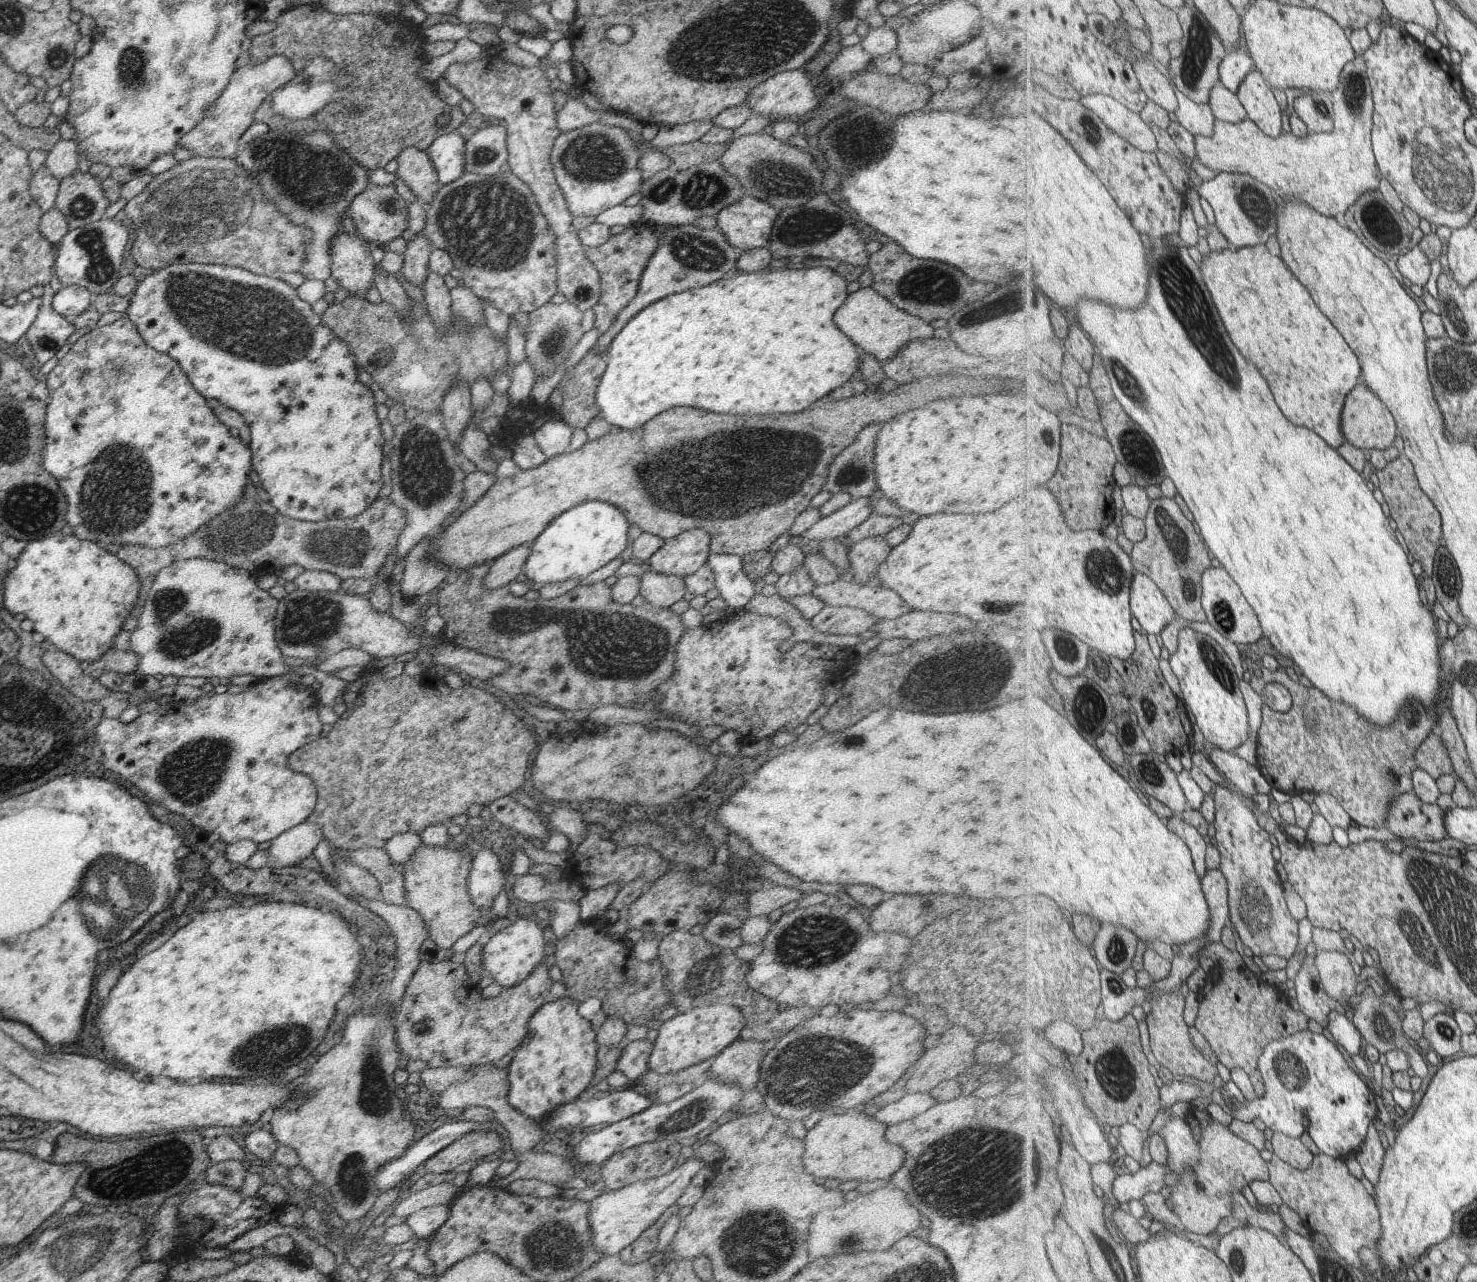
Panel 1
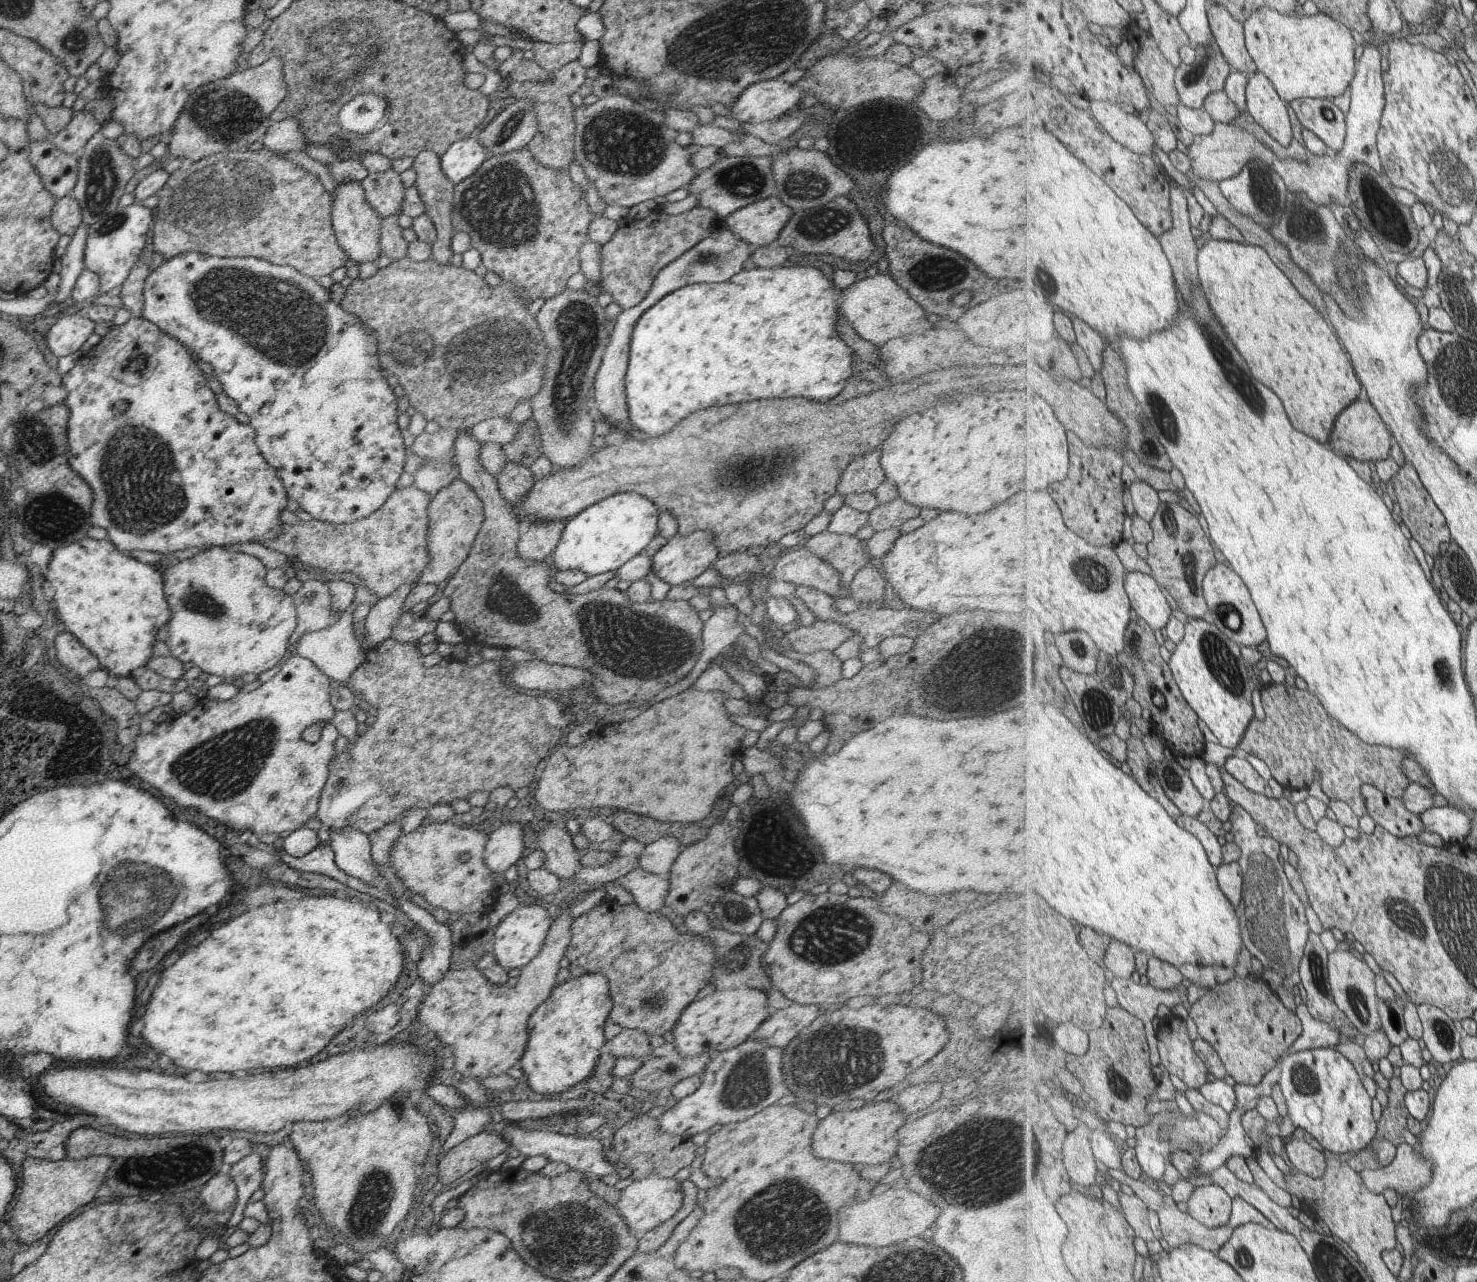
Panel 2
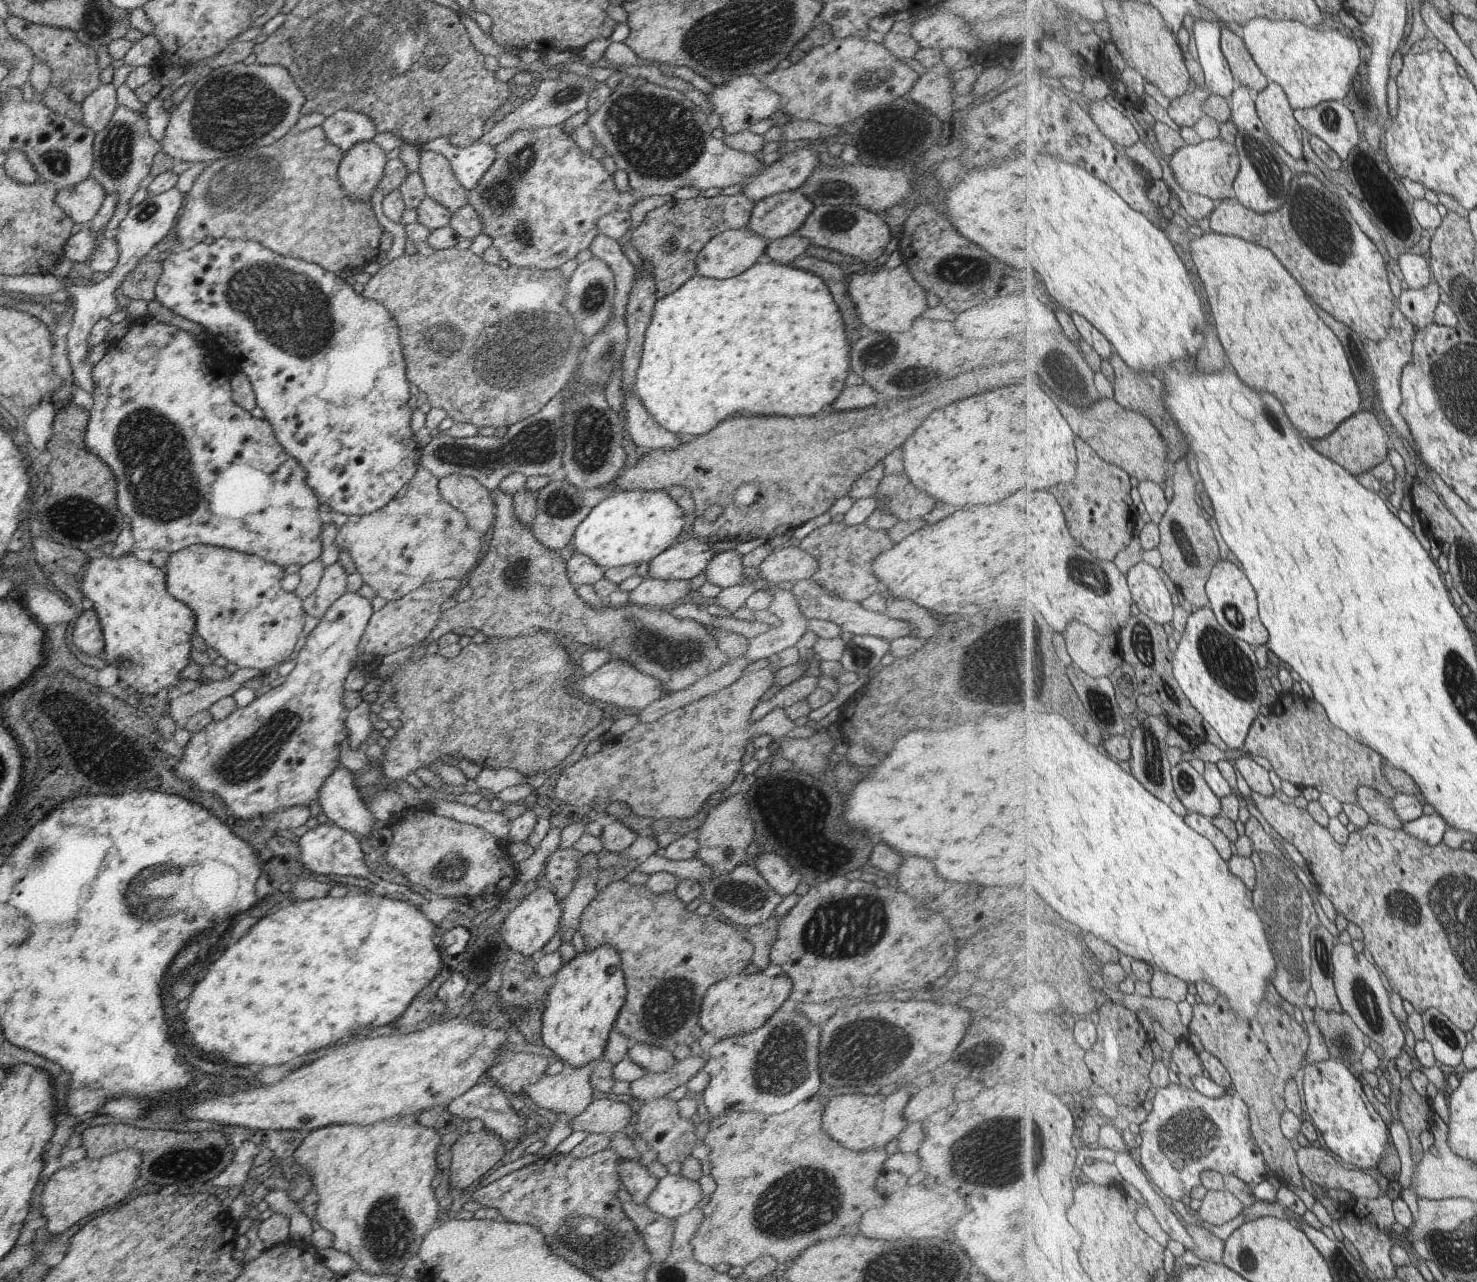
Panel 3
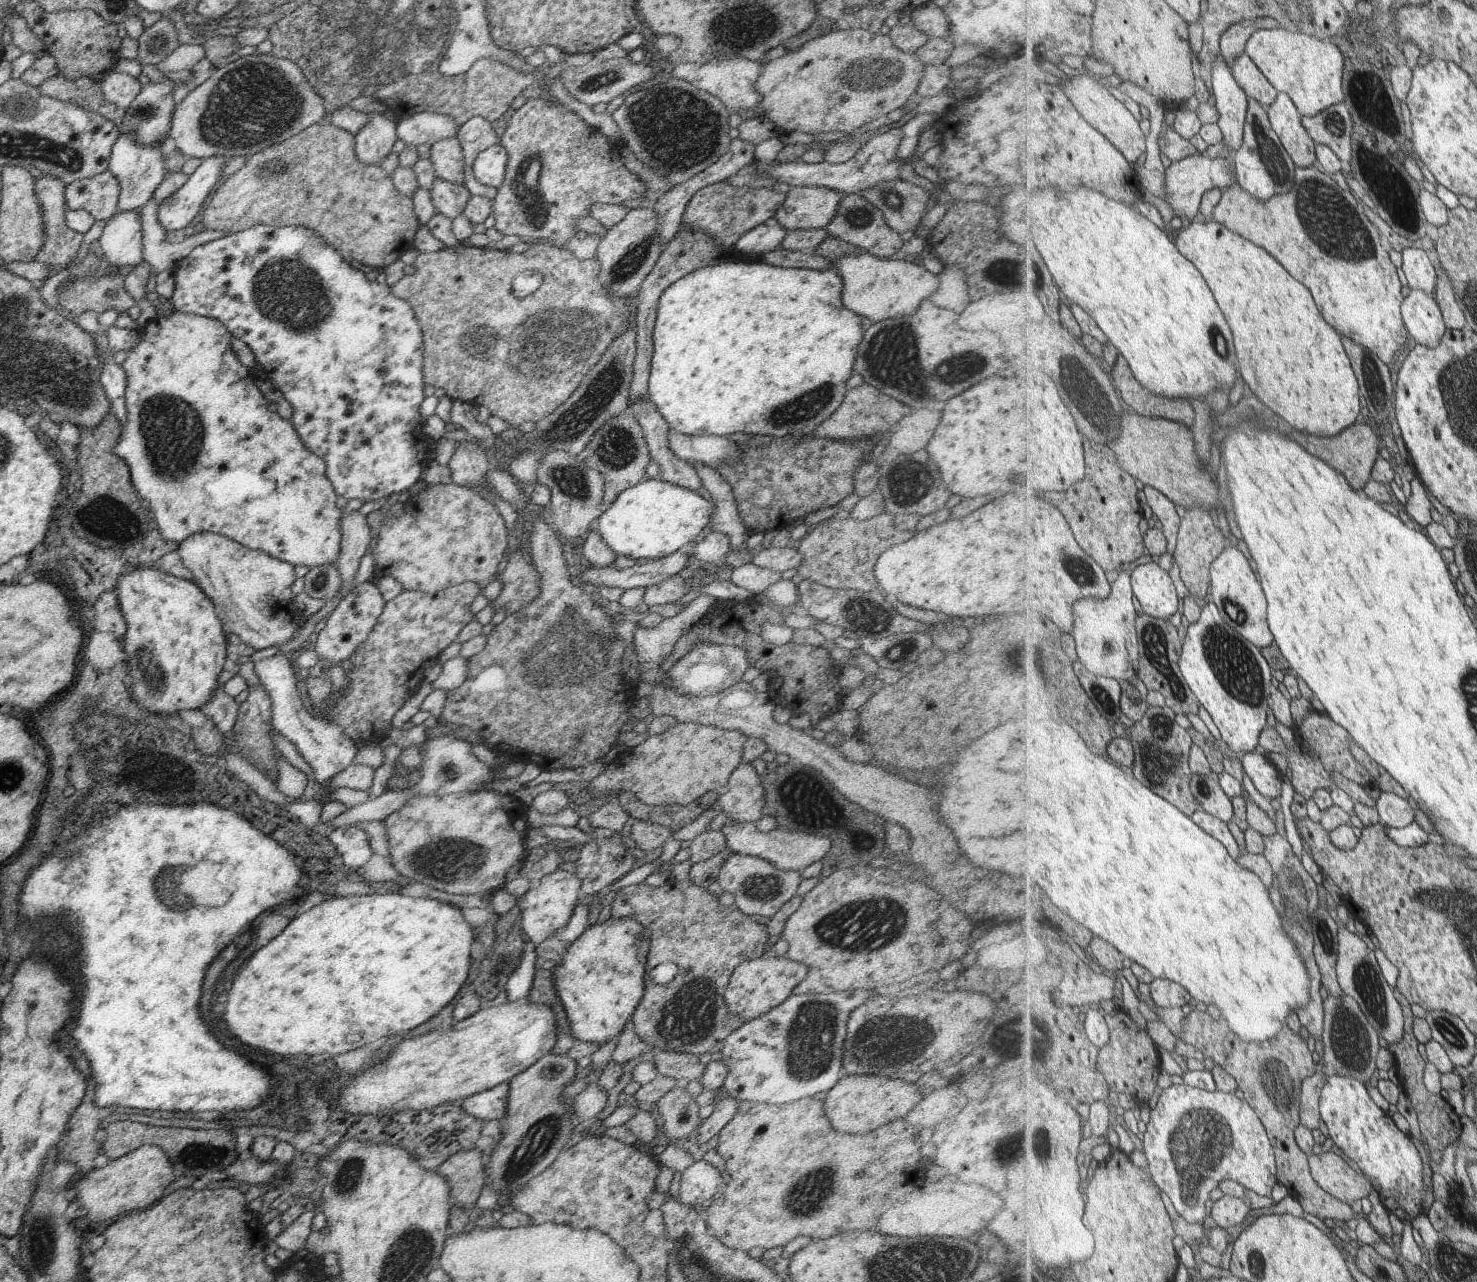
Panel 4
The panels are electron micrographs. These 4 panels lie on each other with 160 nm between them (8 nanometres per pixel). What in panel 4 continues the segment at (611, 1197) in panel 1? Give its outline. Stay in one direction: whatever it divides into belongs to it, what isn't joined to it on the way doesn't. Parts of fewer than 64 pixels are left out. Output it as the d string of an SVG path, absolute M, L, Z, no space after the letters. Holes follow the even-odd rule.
M705 1158L695 1160L688 1168L679 1172L674 1179L672 1191L677 1202L693 1206L705 1202L723 1186L721 1174Z

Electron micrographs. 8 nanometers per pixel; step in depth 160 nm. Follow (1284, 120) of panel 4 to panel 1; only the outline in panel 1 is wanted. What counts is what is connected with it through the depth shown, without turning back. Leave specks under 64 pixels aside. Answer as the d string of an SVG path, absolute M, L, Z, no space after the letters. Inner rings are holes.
M1257 69L1252 71L1241 84L1238 98L1248 113L1248 119L1272 138L1283 133L1283 112L1271 90L1271 85Z

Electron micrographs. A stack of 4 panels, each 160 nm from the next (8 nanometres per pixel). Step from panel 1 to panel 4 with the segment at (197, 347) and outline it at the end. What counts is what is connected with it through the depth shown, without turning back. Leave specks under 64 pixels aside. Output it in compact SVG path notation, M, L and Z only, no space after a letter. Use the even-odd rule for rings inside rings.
M253 225L241 232L223 235L204 245L196 246L177 263L172 276L175 288L169 301L172 302L173 310L214 318L228 330L231 337L238 338L249 347L261 366L267 366L267 374L273 388L279 388L282 397L293 406L291 424L295 432L313 454L324 460L326 477L331 481L332 489L338 496L343 496L346 500L357 498L365 503L406 490L419 479L421 469L426 464L424 458L433 447L431 440L422 432L423 418L419 412L421 401L424 399L424 384L421 381L423 340L412 306L406 300L397 298L386 283L367 280L363 271L352 267L311 227L297 225Z

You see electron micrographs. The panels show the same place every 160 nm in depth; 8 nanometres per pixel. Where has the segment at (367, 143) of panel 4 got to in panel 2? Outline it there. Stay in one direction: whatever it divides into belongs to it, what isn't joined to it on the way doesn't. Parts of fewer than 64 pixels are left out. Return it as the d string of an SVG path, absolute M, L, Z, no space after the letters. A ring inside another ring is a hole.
M355 180L355 182L343 182L343 184L336 185L331 197L330 215L335 242L347 254L347 260L353 260L356 263L355 266L372 262L380 256L379 235L382 222L379 216L371 210L371 206L367 206L360 182Z

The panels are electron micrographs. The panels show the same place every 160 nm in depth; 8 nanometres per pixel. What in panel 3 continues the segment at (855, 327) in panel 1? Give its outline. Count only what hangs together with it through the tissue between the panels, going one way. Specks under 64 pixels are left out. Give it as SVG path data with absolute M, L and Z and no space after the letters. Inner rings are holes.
M903 262L895 268L875 272L867 270L864 274L849 276L846 284L847 294L855 304L861 324L867 326L867 331L887 334L906 331L927 307L924 290L914 281Z

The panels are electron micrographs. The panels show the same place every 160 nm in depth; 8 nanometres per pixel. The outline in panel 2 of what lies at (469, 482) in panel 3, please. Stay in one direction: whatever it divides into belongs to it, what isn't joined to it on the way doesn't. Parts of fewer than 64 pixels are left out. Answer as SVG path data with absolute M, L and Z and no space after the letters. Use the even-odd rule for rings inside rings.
M455 477L445 488L441 488L428 503L428 555L430 560L418 576L417 583L439 584L453 574L468 557L474 538L481 528L484 510L476 493L464 482Z

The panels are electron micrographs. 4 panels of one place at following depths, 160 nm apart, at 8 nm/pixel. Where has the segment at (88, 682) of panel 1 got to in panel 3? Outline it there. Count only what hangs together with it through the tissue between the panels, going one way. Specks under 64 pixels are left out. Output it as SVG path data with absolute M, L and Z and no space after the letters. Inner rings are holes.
M90 605L82 610L74 622L71 644L91 656L101 655L104 650L102 628L94 608Z

